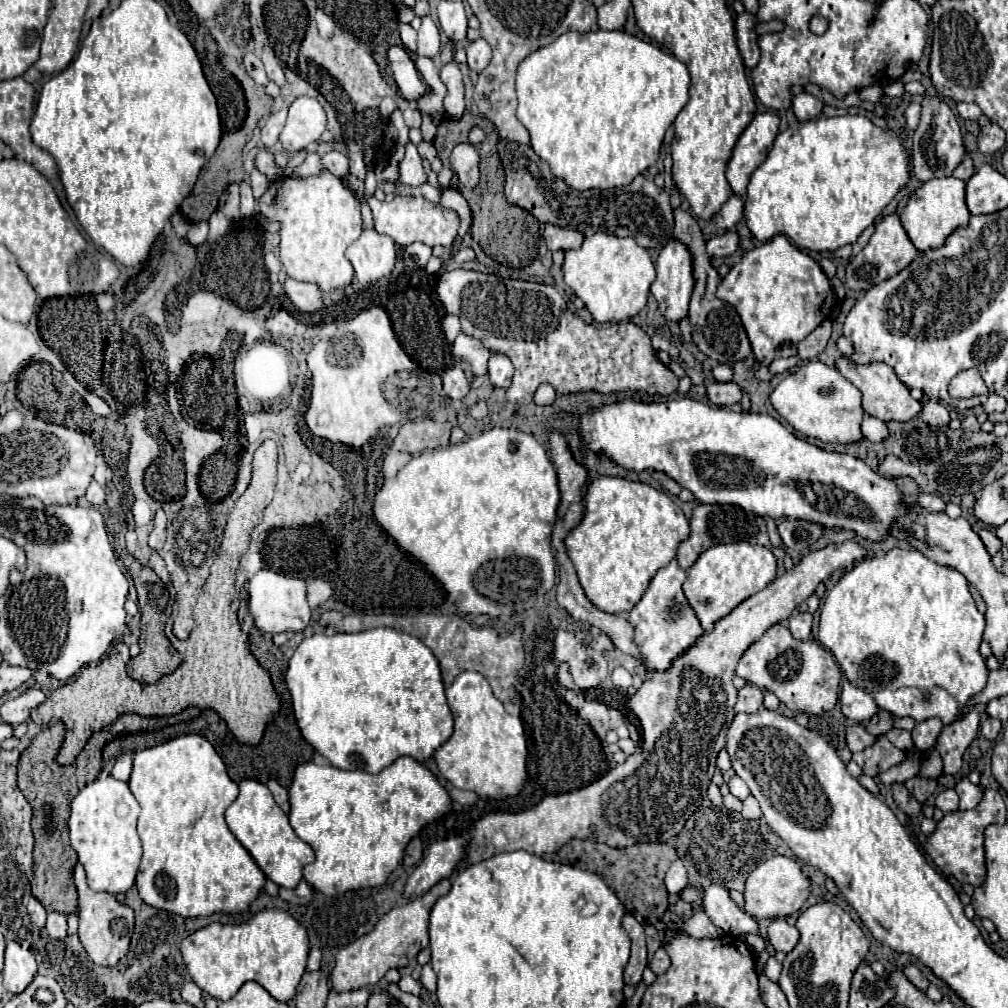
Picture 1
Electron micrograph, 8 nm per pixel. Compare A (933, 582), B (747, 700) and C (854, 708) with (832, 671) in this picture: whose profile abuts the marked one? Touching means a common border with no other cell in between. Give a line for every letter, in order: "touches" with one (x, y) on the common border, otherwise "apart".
A: touches (832, 655)
B: touches (756, 686)
C: touches (839, 691)

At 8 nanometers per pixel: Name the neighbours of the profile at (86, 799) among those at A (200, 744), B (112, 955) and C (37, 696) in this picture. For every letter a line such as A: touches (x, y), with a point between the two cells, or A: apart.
A: touches (137, 829)
B: touches (88, 884)
C: apart

